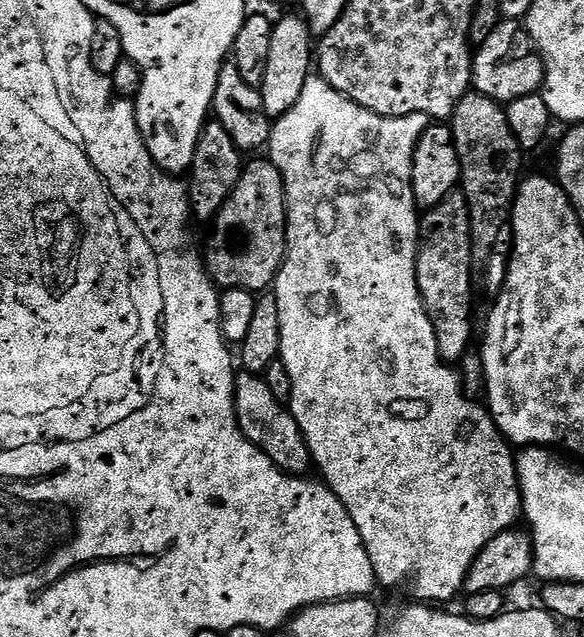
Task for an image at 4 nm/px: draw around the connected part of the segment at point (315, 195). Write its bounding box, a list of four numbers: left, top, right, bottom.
[267,74,523,605]

